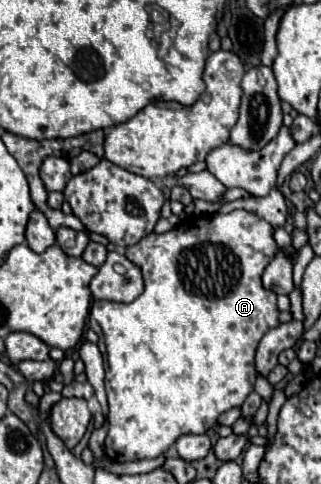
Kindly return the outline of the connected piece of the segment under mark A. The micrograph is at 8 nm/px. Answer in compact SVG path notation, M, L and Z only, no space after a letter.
M234 210L230 214L212 214L212 216L188 216L182 220L176 228L164 234L148 234L142 238L138 244L126 248L126 258L136 264L142 270L144 276L144 292L128 304L118 304L118 302L108 302L108 300L94 300L90 318L96 320L102 328L104 342L106 345L106 374L105 389L108 394L108 436L104 442L106 456L112 462L134 462L134 460L146 460L146 458L156 458L164 454L176 440L178 436L184 434L206 434L218 424L220 414L228 412L234 406L240 406L246 396L252 392L254 382L256 382L256 370L254 370L254 354L258 348L258 342L262 336L278 326L278 308L276 308L276 294L266 290L262 286L262 272L266 264L274 258L278 252L278 246L272 238L272 226L262 220L260 216L246 212L246 210Z

